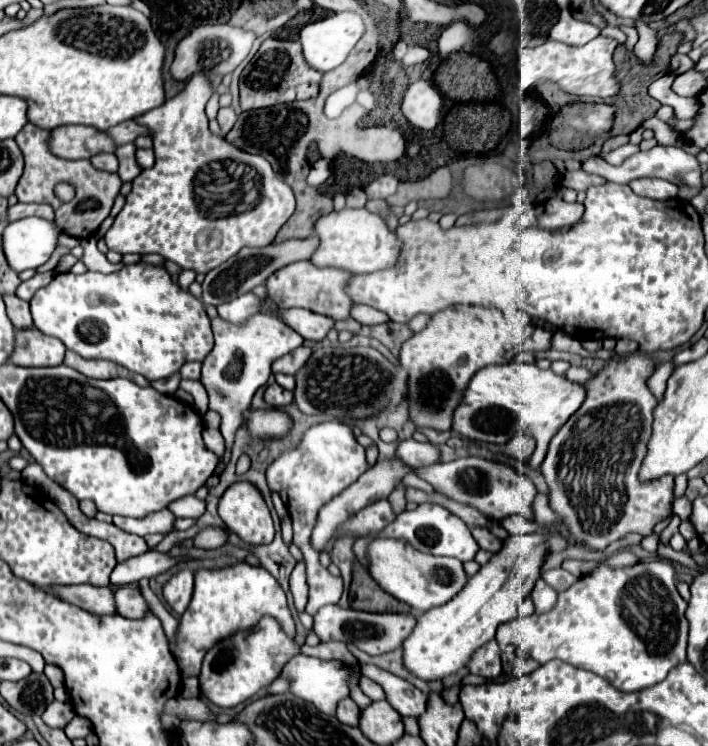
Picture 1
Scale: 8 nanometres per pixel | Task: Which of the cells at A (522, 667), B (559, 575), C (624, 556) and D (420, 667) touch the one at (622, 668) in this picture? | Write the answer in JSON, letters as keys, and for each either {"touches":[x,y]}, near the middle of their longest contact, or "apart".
{"A":{"touches":[534,659]},"B":{"touches":[567,588]},"C":{"touches":[620,566]},"D":{"touches":[503,623]}}

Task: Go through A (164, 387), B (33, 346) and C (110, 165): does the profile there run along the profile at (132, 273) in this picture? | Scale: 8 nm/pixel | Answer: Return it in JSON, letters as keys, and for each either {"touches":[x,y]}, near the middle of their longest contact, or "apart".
{"A":{"touches":[165,377]},"B":{"touches":[52,337]},"C":"apart"}

